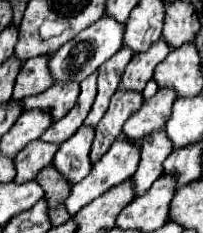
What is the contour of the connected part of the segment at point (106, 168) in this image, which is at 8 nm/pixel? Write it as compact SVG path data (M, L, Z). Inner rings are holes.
M124 137L116 139L108 153L92 165L92 171L86 179L72 187L70 195L66 197L66 211L76 215L84 205L92 203L96 197L104 195L114 185L124 183L134 175L138 167L138 145L130 145Z

